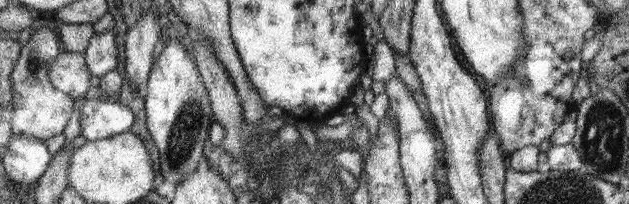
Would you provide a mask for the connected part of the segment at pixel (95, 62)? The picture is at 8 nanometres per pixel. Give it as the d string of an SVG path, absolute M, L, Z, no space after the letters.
M96 33L90 38L87 50L84 50L84 59L88 73L95 77L102 77L104 74L115 70L118 65L118 47L116 34Z

